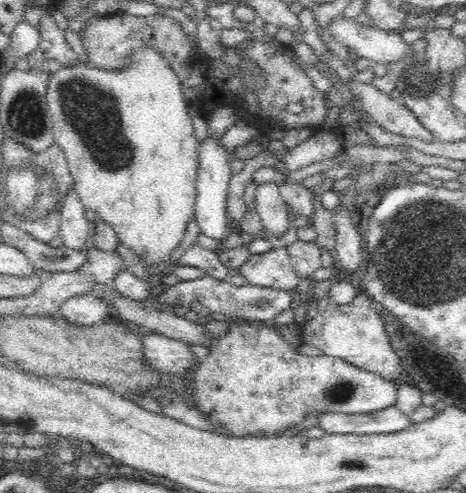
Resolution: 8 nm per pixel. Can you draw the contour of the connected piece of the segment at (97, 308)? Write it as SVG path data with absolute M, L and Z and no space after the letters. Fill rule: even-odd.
M78 294L66 300L60 306L59 314L66 322L76 326L98 326L110 317L108 304L93 294Z

